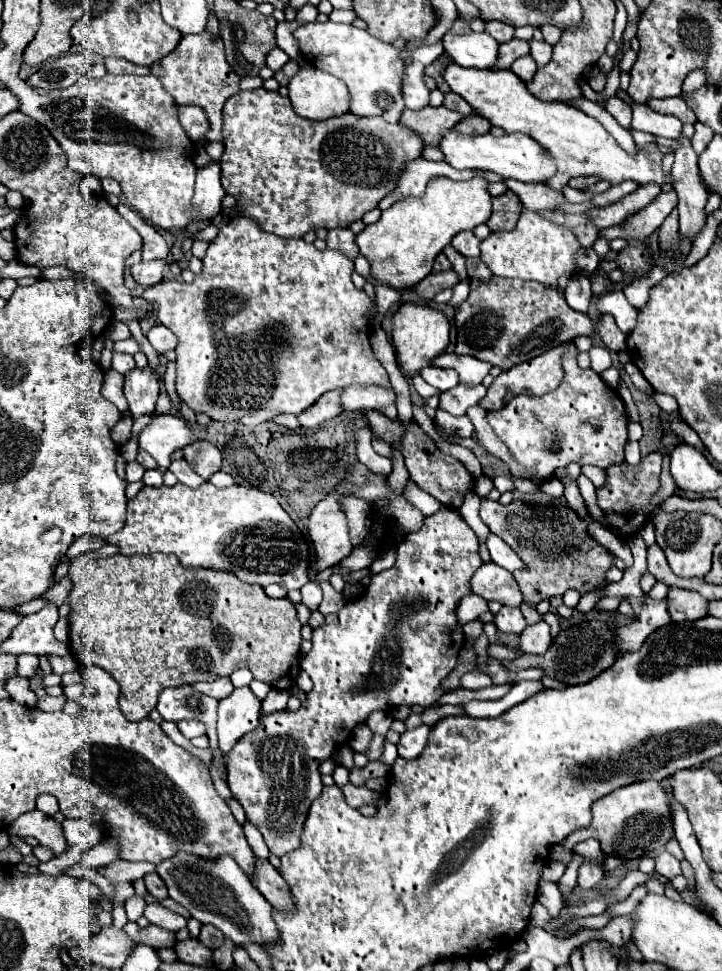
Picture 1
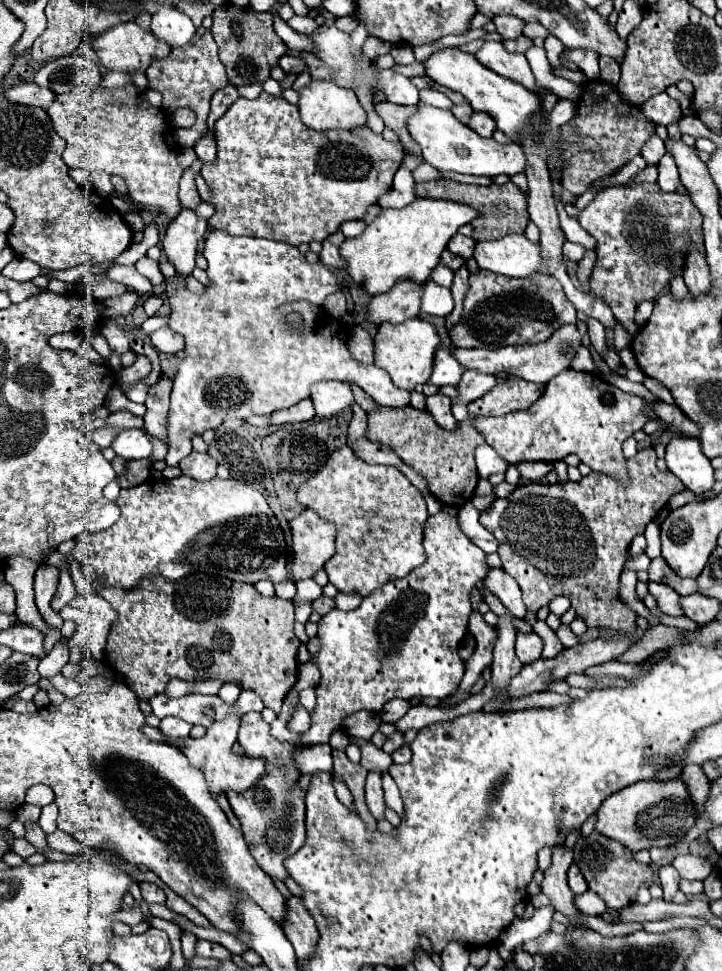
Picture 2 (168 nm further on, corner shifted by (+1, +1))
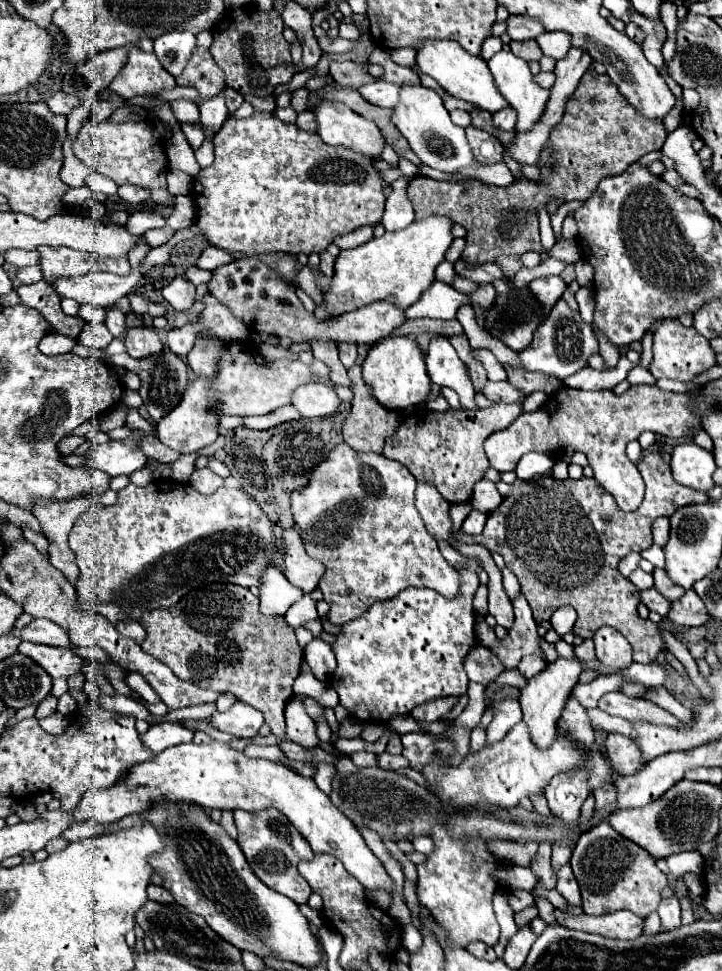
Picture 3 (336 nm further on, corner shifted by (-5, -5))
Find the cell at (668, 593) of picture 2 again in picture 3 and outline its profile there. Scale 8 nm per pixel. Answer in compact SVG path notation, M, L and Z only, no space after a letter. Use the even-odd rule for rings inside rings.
M657 589L641 591L641 601L647 605L649 611L657 611L661 617L667 617L667 613L671 611L671 601L667 601L661 593L657 593Z

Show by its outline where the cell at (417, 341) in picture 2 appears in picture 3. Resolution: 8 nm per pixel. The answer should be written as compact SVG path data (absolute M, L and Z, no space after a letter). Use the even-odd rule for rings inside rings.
M409 335L405 337L387 337L375 343L363 363L363 379L371 385L375 399L387 409L405 409L427 399L431 393L431 379L425 367L425 353L417 341Z

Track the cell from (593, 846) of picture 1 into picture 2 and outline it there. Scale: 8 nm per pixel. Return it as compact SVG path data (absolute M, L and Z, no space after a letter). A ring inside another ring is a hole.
M593 831L589 837L579 837L573 847L573 863L579 867L581 875L587 881L587 887L597 893L609 909L621 909L635 903L639 887L653 885L655 873L649 865L635 861L635 851L623 847L619 841Z

